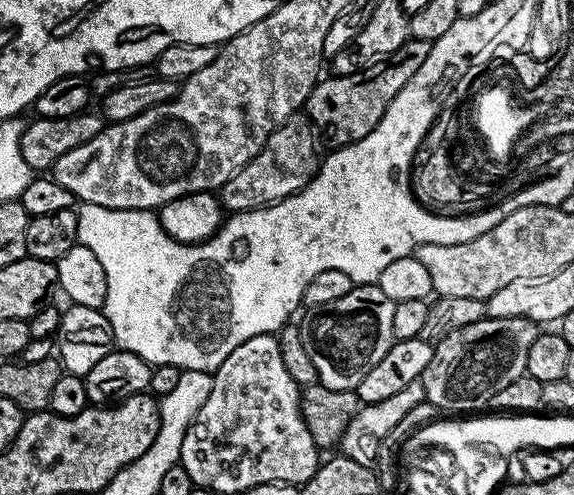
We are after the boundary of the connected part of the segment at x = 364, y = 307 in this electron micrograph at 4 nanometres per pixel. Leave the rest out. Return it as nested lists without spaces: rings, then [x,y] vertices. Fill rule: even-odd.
[[[361,284],[338,302],[308,308],[300,324],[300,337],[314,361],[317,381],[330,390],[355,390],[393,346],[395,305],[376,284]]]

